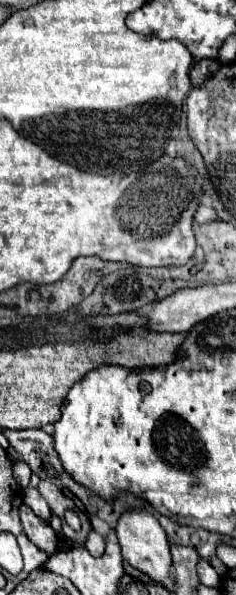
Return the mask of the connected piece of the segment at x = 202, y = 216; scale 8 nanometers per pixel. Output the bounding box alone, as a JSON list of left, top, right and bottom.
[195,205,217,223]

